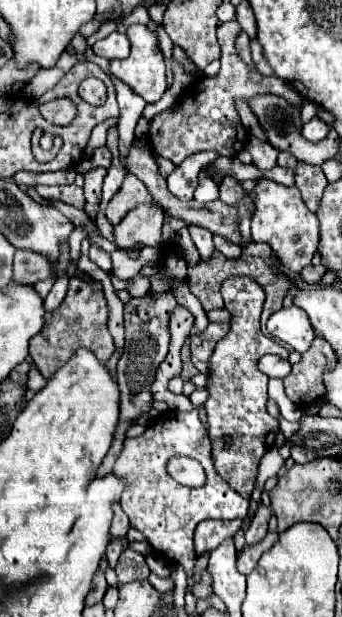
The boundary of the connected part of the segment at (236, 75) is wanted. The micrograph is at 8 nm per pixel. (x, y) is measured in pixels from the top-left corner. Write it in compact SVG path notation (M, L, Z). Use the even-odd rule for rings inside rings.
M235 20L221 22L217 26L217 40L221 46L221 70L215 76L205 76L195 82L195 88L191 96L183 96L179 106L173 112L161 112L153 118L149 128L149 142L157 154L163 158L169 158L173 164L181 164L187 156L203 150L217 150L221 156L233 156L235 152L243 150L243 144L247 144L247 132L241 124L235 98L243 98L249 102L255 94L275 94L283 96L287 102L291 102L295 108L303 106L303 98L299 92L295 92L287 82L281 78L263 78L259 72L253 74L249 66L237 56L235 52L235 36L241 32L239 24Z

